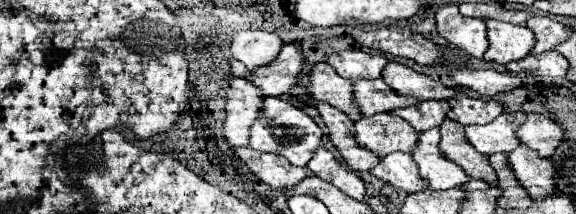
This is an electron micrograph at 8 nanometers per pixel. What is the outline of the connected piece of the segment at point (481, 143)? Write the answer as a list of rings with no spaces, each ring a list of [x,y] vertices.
[[[502,112],[496,120],[482,126],[464,126],[466,140],[482,154],[512,152],[520,140],[516,138],[516,126],[524,122],[524,112]]]

